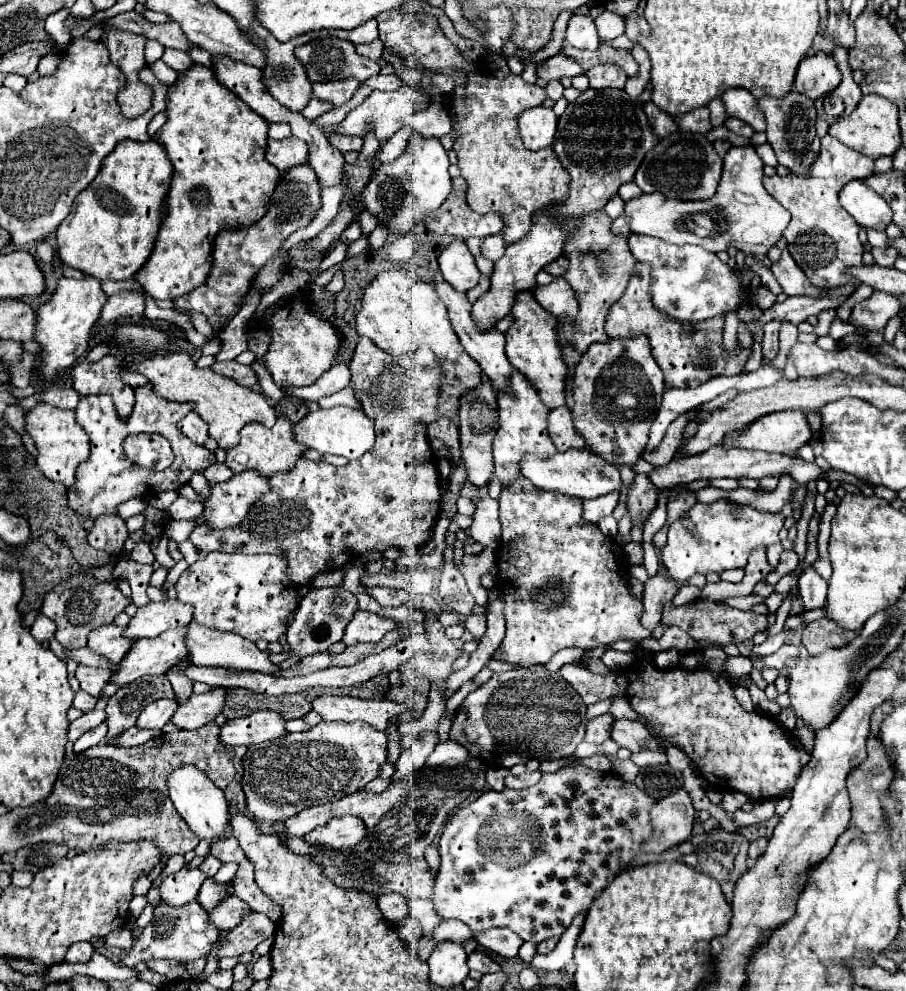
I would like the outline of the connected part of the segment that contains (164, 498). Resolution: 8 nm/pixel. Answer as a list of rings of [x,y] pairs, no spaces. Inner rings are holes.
[[[165,491],[149,500],[149,505],[160,510],[167,510],[168,507],[176,500],[177,496],[178,493],[176,491]]]

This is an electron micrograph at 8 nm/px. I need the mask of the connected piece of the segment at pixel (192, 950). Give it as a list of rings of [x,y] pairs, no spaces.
[[[190,901],[180,907],[160,903],[154,909],[154,917],[152,917],[150,925],[146,925],[142,937],[134,941],[132,951],[124,953],[124,957],[120,959],[120,967],[134,967],[138,963],[148,963],[152,959],[168,959],[168,961],[188,963],[188,961],[206,957],[218,941],[220,941],[220,931],[218,931],[218,927],[212,927],[212,923],[208,919],[208,911],[198,901]]]

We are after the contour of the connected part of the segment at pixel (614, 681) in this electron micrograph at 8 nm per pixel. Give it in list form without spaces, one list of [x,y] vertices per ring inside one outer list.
[[[568,663],[560,669],[560,675],[578,691],[586,705],[626,693],[626,677],[620,671],[610,671],[608,677],[602,677],[586,667]]]

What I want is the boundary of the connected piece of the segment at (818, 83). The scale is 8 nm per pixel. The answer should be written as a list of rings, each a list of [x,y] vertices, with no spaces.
[[[818,51],[812,57],[806,57],[798,65],[796,81],[794,81],[794,91],[818,99],[832,89],[836,89],[842,81],[842,73],[838,71],[838,63],[834,61],[832,55]]]

